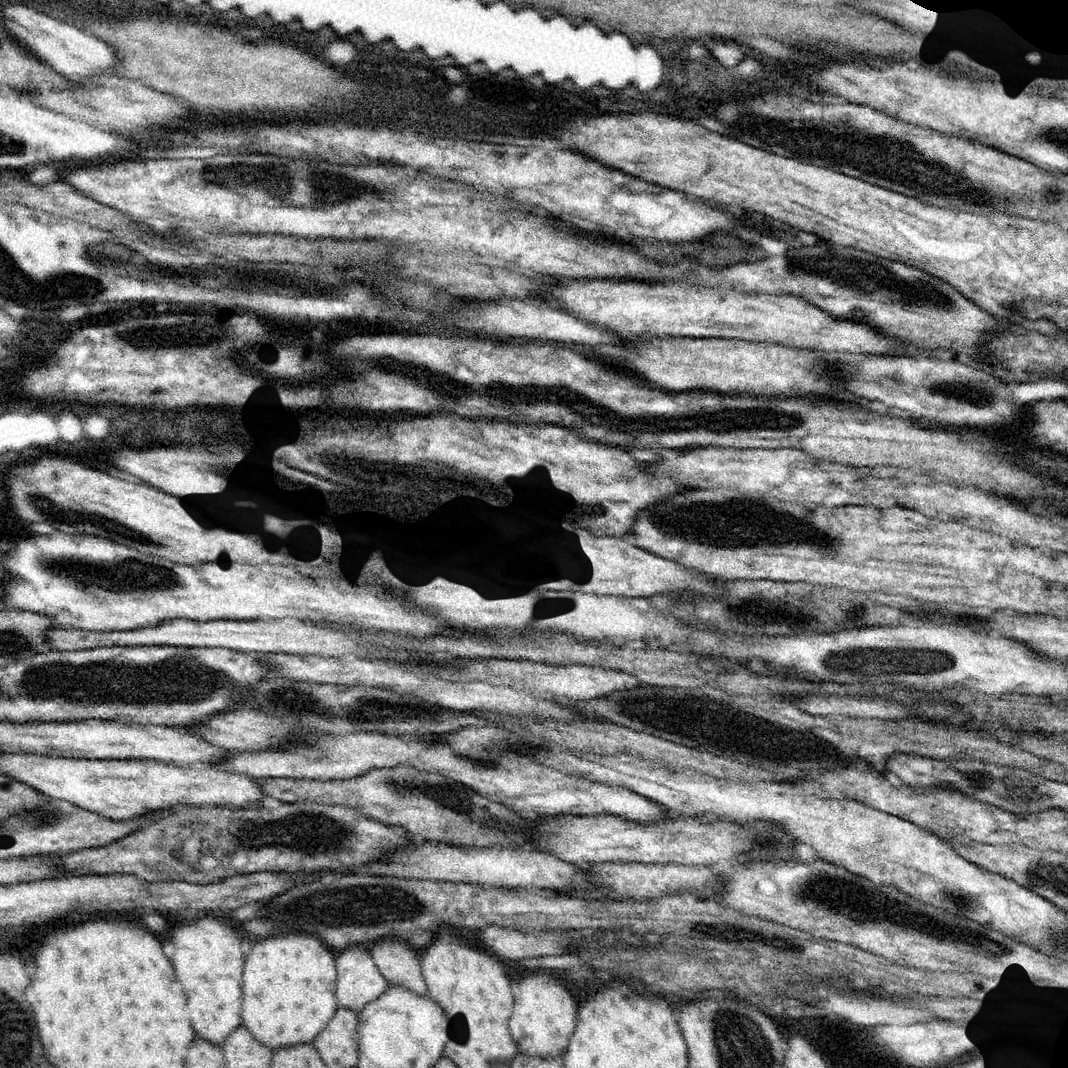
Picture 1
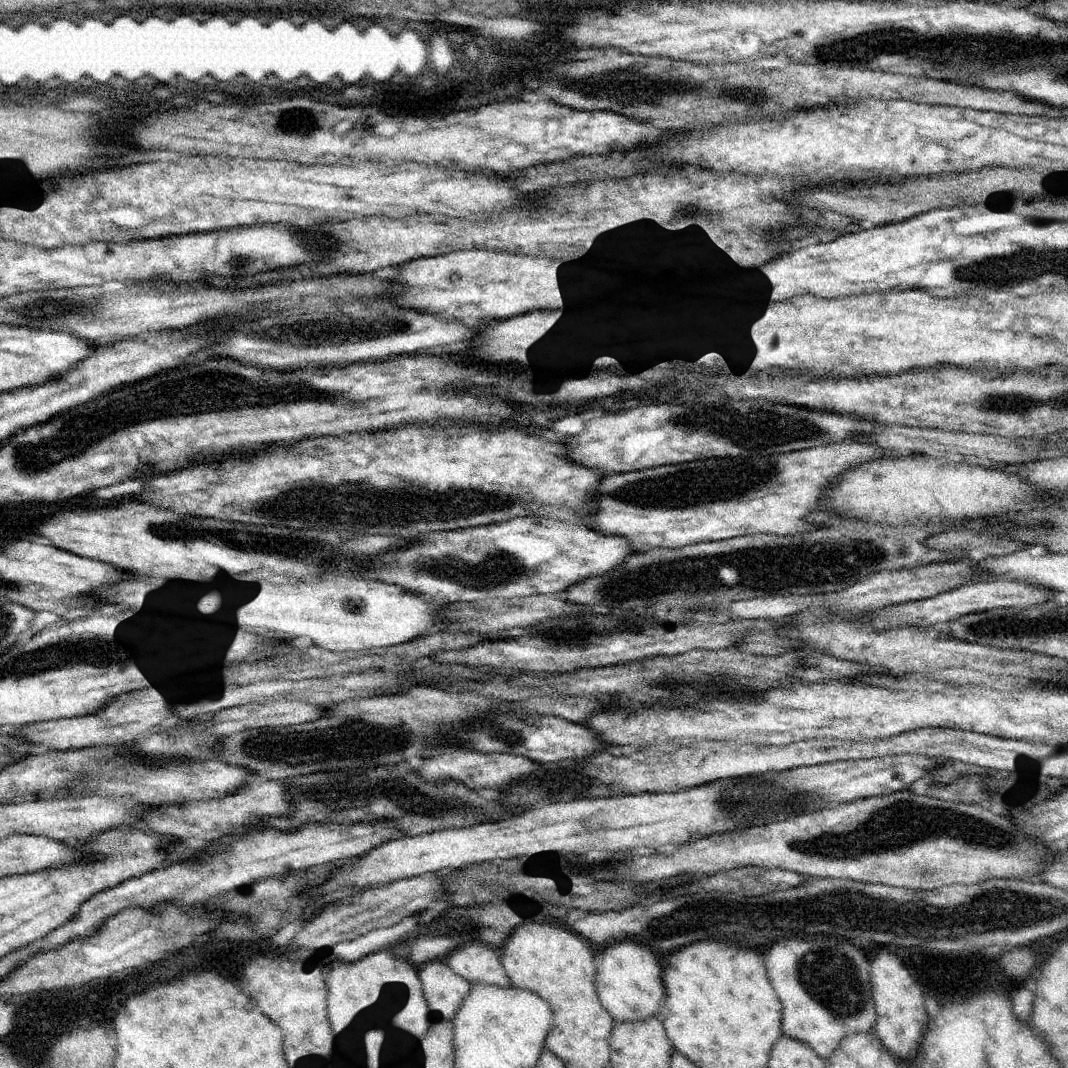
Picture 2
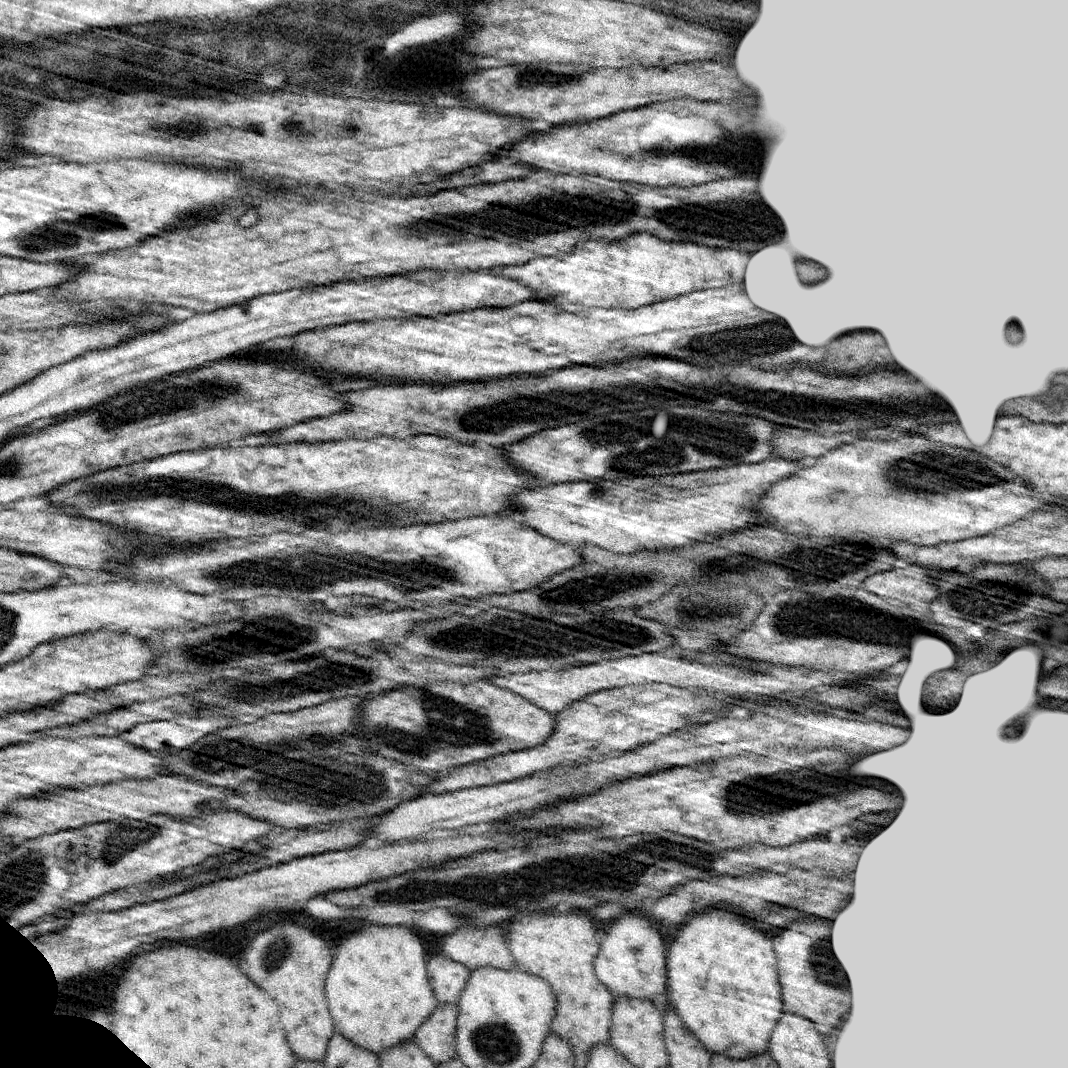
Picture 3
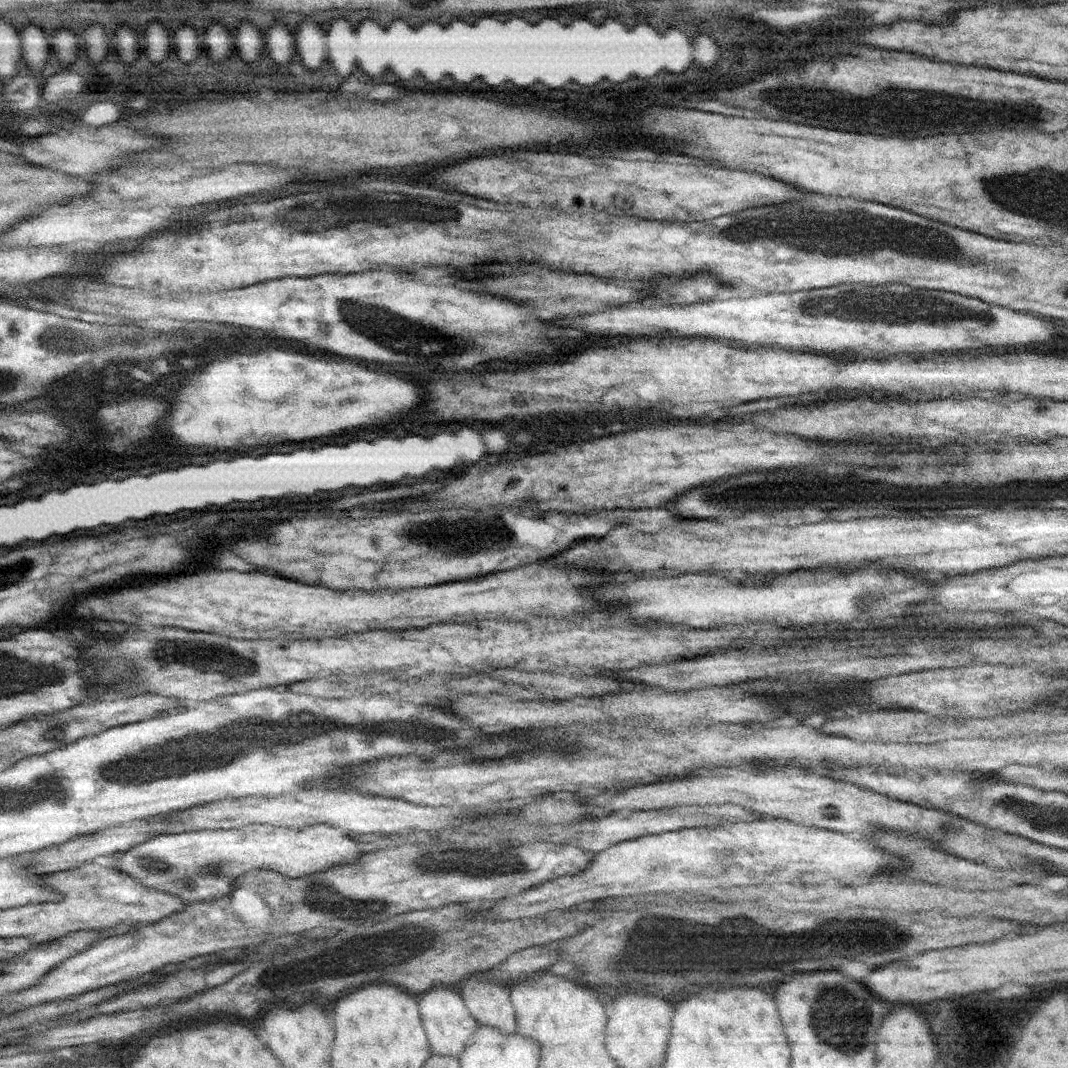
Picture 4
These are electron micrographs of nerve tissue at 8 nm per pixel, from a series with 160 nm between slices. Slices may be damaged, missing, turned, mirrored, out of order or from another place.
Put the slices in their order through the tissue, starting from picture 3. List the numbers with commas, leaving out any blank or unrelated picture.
3, 2, 1, 4

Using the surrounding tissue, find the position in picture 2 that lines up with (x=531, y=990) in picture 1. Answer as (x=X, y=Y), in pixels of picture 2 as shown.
(x=616, y=983)

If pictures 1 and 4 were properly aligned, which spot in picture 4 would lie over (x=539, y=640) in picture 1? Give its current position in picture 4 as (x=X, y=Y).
(x=559, y=637)

